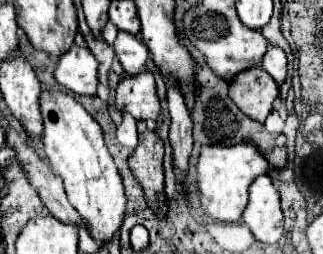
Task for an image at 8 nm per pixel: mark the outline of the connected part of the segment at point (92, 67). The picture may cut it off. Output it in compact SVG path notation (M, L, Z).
M72 46L64 56L60 56L56 66L56 80L64 88L80 96L94 96L98 86L98 62L88 48Z

